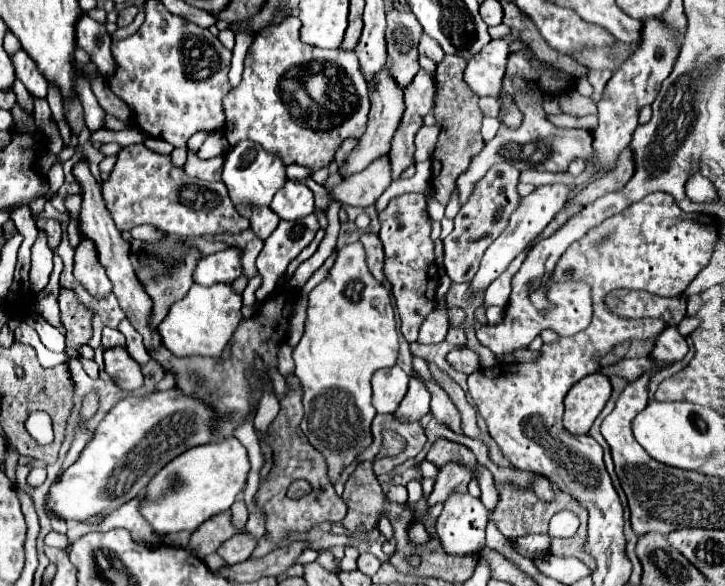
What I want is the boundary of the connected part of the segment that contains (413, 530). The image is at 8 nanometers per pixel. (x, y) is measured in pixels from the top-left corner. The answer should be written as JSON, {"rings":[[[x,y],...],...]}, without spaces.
{"rings":[[[420,521],[410,523],[410,527],[408,527],[408,541],[412,545],[424,545],[424,543],[430,541],[430,535],[428,535],[428,531],[424,529],[424,525]]]}

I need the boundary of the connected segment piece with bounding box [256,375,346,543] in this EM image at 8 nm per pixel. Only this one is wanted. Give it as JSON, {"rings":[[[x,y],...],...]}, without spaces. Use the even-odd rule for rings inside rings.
{"rings":[[[288,377],[292,391],[280,401],[280,413],[272,421],[268,435],[260,435],[260,445],[264,451],[264,467],[260,471],[260,489],[256,493],[256,503],[266,511],[266,533],[274,543],[280,543],[290,529],[292,531],[308,531],[310,527],[324,523],[324,521],[342,521],[346,515],[346,505],[336,495],[330,479],[328,479],[328,465],[324,457],[308,443],[306,435],[300,429],[302,411],[302,389],[298,377]],[[296,479],[310,479],[312,493],[302,499],[288,499],[286,489]]]}

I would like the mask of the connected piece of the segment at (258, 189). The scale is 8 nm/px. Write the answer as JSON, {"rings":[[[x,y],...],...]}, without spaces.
{"rings":[[[246,139],[226,153],[222,181],[228,187],[234,205],[270,205],[274,193],[286,183],[286,165],[276,153],[268,153],[258,143],[250,143],[250,139]]]}

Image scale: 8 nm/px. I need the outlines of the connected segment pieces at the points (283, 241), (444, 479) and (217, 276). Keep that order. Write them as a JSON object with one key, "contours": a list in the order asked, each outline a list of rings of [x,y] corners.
{"contours":[[[[314,213],[298,221],[280,221],[276,231],[264,241],[264,249],[258,255],[258,271],[264,277],[256,298],[262,301],[276,289],[276,279],[286,271],[288,263],[310,245],[316,231],[320,229]]],[[[448,463],[448,467],[440,469],[434,483],[434,491],[426,501],[426,507],[430,509],[436,503],[444,503],[452,493],[466,493],[470,479],[472,473],[466,467],[460,467],[458,463]]],[[[228,247],[224,251],[202,257],[194,271],[194,281],[200,285],[232,283],[240,275],[242,275],[242,249]]]]}

